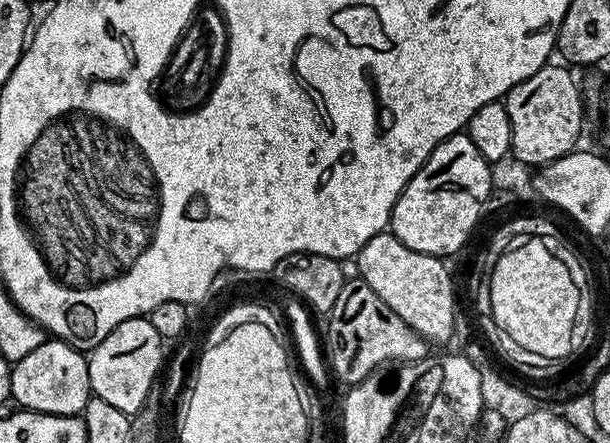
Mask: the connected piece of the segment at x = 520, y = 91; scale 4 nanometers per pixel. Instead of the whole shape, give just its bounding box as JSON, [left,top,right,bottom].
[503,64,586,168]

